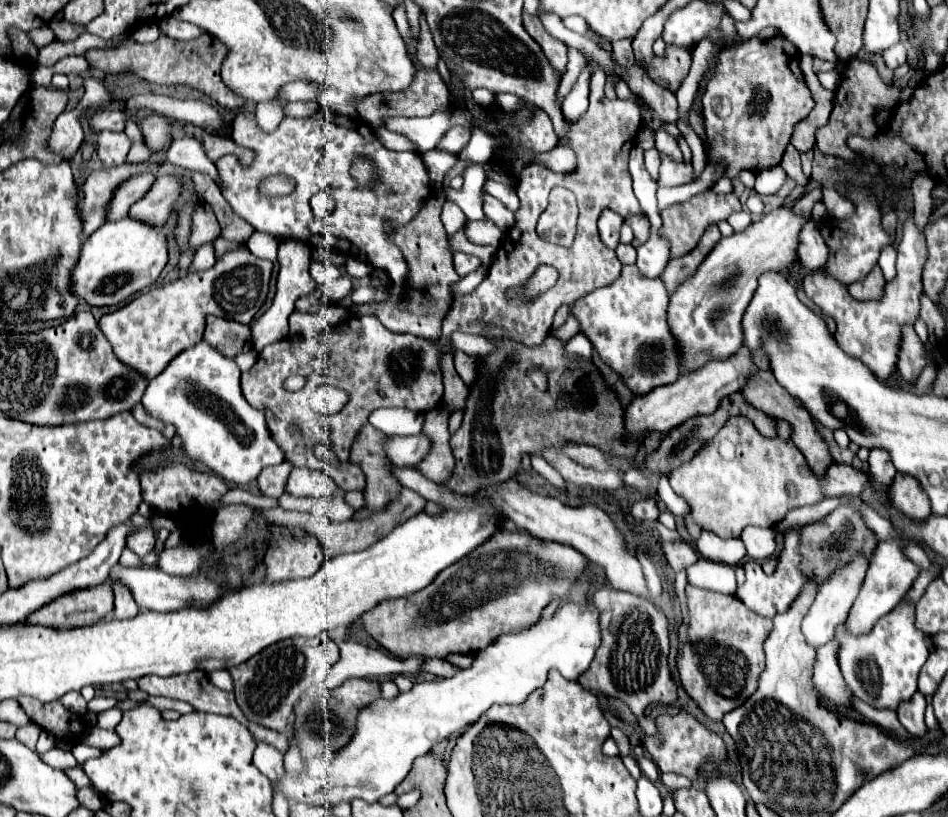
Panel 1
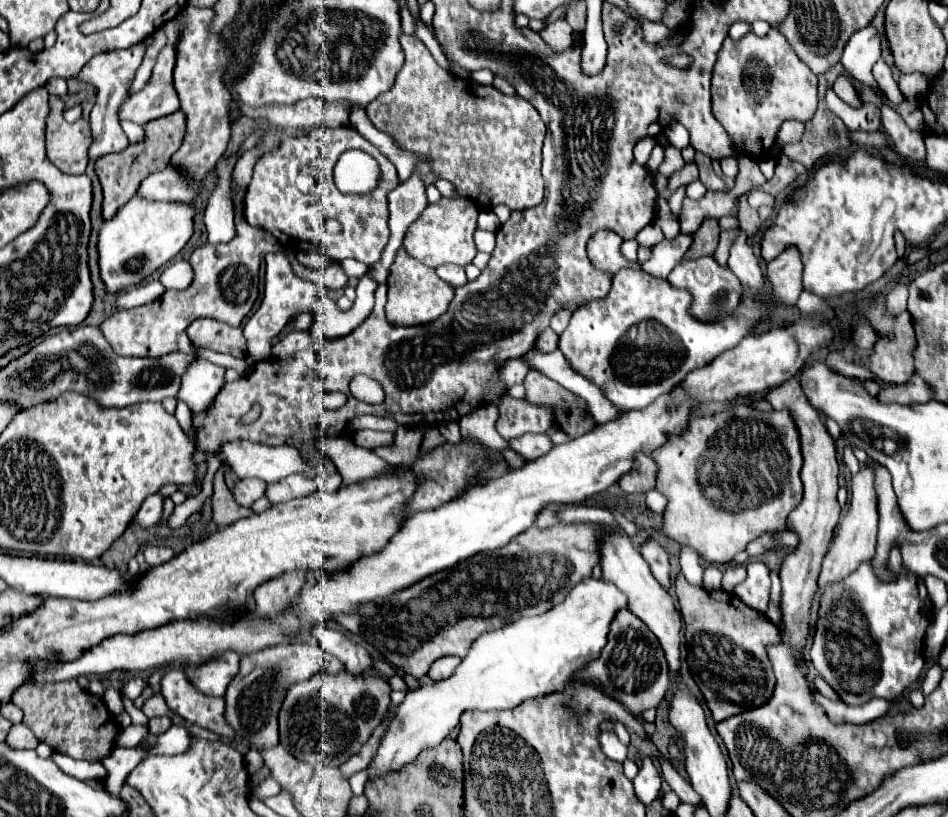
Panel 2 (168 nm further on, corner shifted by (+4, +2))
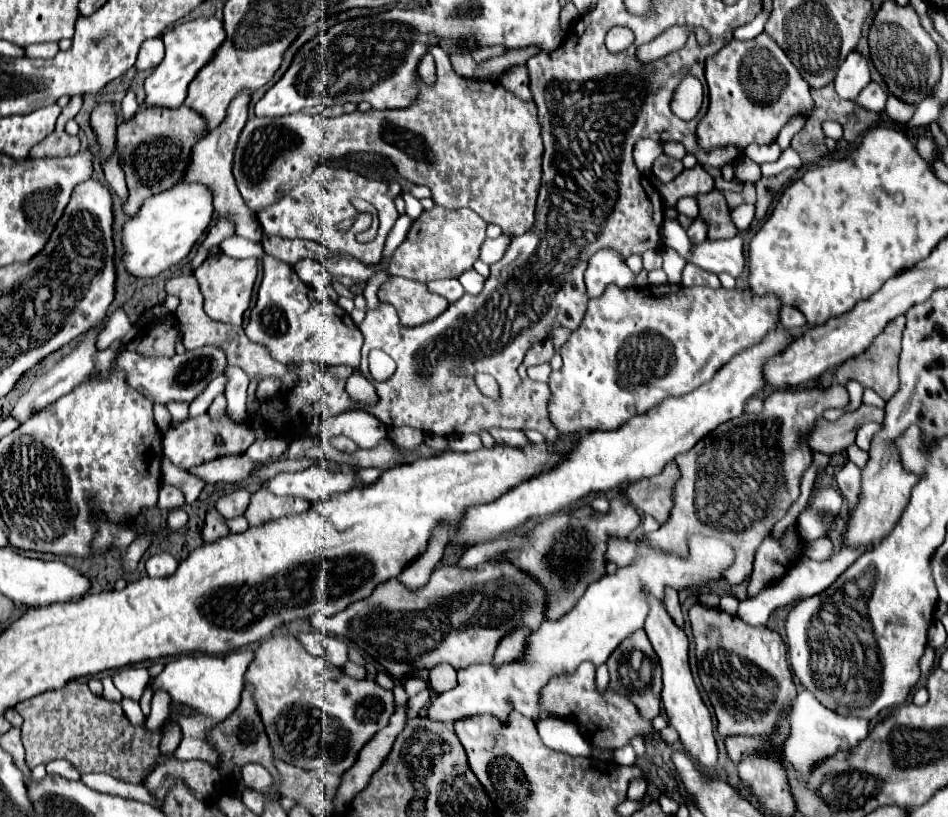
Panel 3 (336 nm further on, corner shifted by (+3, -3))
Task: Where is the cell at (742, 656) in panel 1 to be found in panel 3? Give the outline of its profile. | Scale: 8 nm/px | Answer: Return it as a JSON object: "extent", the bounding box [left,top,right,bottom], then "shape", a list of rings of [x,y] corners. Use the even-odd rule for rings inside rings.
{"extent":[688,602,798,734],"shape":[[[700,602],[690,608],[688,616],[696,642],[700,682],[718,718],[718,734],[770,734],[778,720],[784,718],[784,710],[792,710],[798,694],[780,634],[768,626],[746,626],[738,616]]]}

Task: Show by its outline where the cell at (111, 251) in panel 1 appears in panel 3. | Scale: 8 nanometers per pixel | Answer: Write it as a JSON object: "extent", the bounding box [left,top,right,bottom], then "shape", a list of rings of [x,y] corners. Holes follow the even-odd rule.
{"extent":[122,184,212,278],"shape":[[[178,184],[154,198],[146,198],[138,214],[122,226],[122,262],[134,278],[154,278],[178,264],[212,220],[212,192],[200,184]]]}

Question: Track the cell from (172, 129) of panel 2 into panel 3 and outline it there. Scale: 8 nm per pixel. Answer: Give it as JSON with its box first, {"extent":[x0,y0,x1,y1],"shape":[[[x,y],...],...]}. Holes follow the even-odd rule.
{"extent":[116,106,204,216],"shape":[[[186,106],[176,110],[144,108],[130,122],[122,122],[118,126],[116,146],[122,156],[122,168],[128,184],[128,198],[126,204],[122,204],[126,216],[134,216],[148,196],[168,190],[180,180],[194,142],[204,134],[204,118]]]}

